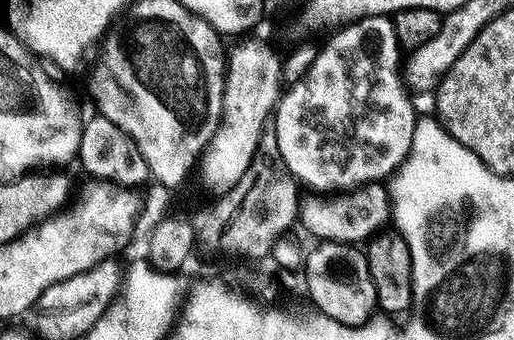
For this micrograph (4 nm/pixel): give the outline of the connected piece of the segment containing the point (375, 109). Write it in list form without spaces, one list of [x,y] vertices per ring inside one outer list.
[[[366,16],[364,20],[357,20],[354,24],[340,27],[332,36],[335,37],[324,48],[320,47],[316,51],[314,59],[307,64],[307,73],[288,92],[286,89],[280,95],[279,103],[273,115],[276,120],[277,141],[281,148],[281,158],[287,169],[291,171],[292,176],[300,185],[306,186],[308,184],[309,187],[316,188],[319,192],[332,191],[331,193],[334,193],[336,190],[354,190],[364,184],[386,181],[409,154],[413,142],[417,111],[415,112],[414,106],[411,105],[410,98],[412,99],[412,97],[410,95],[407,95],[407,97],[401,92],[401,90],[403,91],[401,56],[399,60],[401,49],[395,33],[395,22],[391,16]]]

